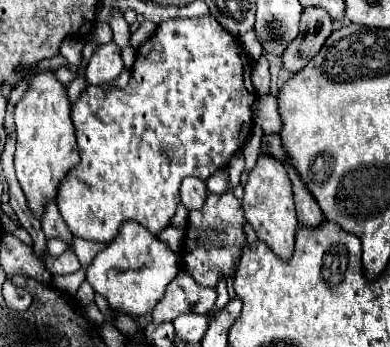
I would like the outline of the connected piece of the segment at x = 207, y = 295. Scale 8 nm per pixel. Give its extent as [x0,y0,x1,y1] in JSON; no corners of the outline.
[153,271,217,323]

